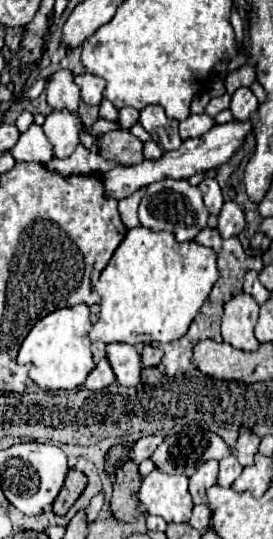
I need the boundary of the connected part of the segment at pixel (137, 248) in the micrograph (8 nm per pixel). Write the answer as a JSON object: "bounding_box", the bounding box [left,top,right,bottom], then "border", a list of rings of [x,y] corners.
{"bounding_box":[90,226,218,344],"border":[[[144,226],[128,230],[126,238],[116,248],[108,266],[102,270],[94,284],[100,294],[100,320],[90,330],[92,342],[126,342],[126,344],[152,344],[152,342],[174,342],[182,338],[198,314],[200,306],[208,298],[210,290],[218,282],[218,256],[208,246],[194,240],[178,242],[168,230],[154,232]]]}

